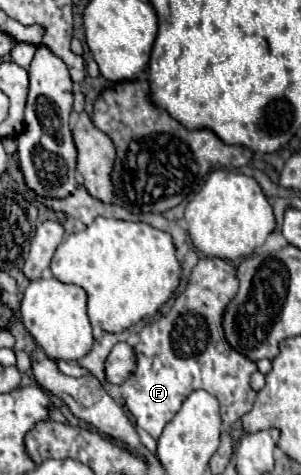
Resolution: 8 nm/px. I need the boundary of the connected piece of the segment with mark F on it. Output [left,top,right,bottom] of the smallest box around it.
[120,258,256,438]

